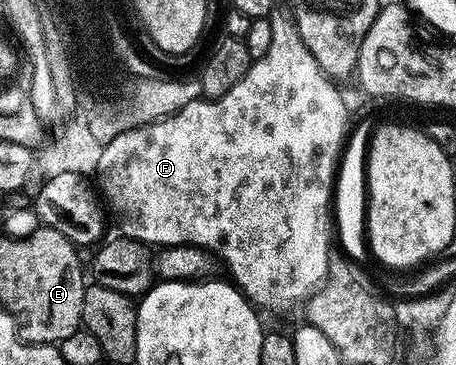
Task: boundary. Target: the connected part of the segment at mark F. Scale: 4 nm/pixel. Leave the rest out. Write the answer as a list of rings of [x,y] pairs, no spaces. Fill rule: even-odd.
[[[288,16],[270,17],[273,26],[273,42],[265,58],[254,61],[251,68],[243,75],[243,80],[218,98],[200,98],[189,102],[179,112],[153,121],[151,124],[131,128],[119,133],[112,141],[102,145],[98,156],[99,184],[119,219],[119,228],[128,240],[138,240],[144,246],[174,246],[185,244],[192,248],[201,248],[212,257],[220,256],[232,272],[233,283],[256,309],[267,312],[291,312],[295,307],[306,305],[307,301],[326,284],[327,267],[333,255],[333,193],[335,191],[336,171],[340,165],[345,141],[349,136],[347,128],[347,104],[338,92],[330,76],[326,76],[317,66],[317,58],[309,54],[305,42],[301,42],[301,34],[294,21]]]

